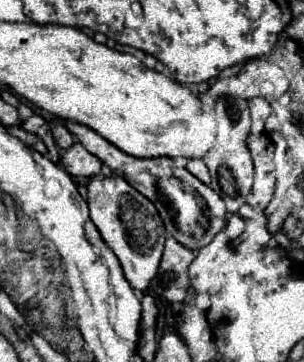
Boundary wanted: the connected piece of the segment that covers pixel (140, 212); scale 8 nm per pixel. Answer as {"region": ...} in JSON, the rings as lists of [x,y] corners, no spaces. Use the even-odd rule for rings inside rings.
{"region":[[[97,176],[89,180],[89,218],[97,226],[105,244],[115,252],[127,282],[135,290],[147,288],[151,278],[159,270],[161,252],[165,246],[165,226],[153,206],[143,194],[139,194],[123,178]]]}

